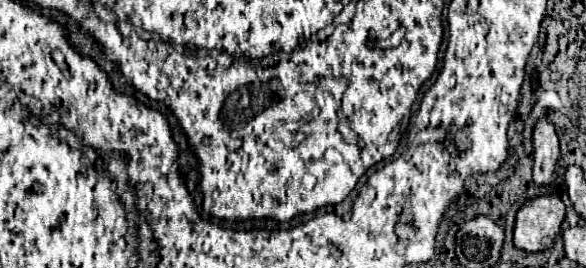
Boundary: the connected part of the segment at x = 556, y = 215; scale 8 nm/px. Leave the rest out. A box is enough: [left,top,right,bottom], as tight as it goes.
[514,195,566,251]

